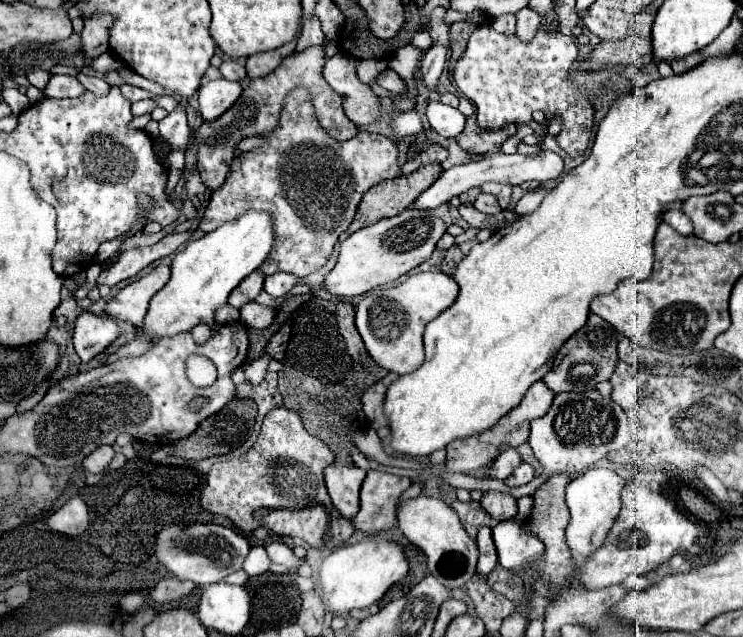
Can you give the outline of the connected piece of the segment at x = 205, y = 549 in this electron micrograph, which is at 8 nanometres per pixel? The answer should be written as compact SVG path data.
M193 523L193 525L165 525L155 533L155 559L173 577L181 581L193 581L199 587L223 581L227 575L241 569L249 553L249 543L245 537L237 535L233 529L213 523Z

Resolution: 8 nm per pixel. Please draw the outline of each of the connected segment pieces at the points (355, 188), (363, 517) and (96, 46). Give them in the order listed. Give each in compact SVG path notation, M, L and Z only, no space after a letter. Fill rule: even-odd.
M295 89L285 99L277 129L265 135L265 143L233 159L223 187L211 193L199 229L209 233L249 209L267 211L273 215L275 243L261 271L265 275L287 271L305 277L325 265L337 237L351 225L363 193L399 175L395 141L365 131L349 141L329 137L317 123L309 93Z
M367 471L361 487L361 509L351 519L355 531L363 535L389 531L395 525L399 495L411 485L411 479L381 471Z
M91 17L89 21L85 21L85 27L81 31L81 51L85 53L85 57L95 59L109 51L107 27L109 17Z

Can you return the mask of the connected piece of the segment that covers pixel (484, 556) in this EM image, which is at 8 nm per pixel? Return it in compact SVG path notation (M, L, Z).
M481 527L479 529L479 533L477 533L477 547L479 547L477 575L479 577L487 577L497 565L497 553L495 553L495 545L493 545L489 527Z

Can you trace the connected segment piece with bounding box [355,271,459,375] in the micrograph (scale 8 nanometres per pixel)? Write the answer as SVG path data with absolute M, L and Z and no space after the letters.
M429 271L411 275L397 287L375 289L369 295L365 295L355 307L355 325L373 361L399 375L417 369L425 357L421 339L425 325L431 319L435 319L441 311L451 307L457 299L457 293L459 287L453 281L453 277L441 271Z

